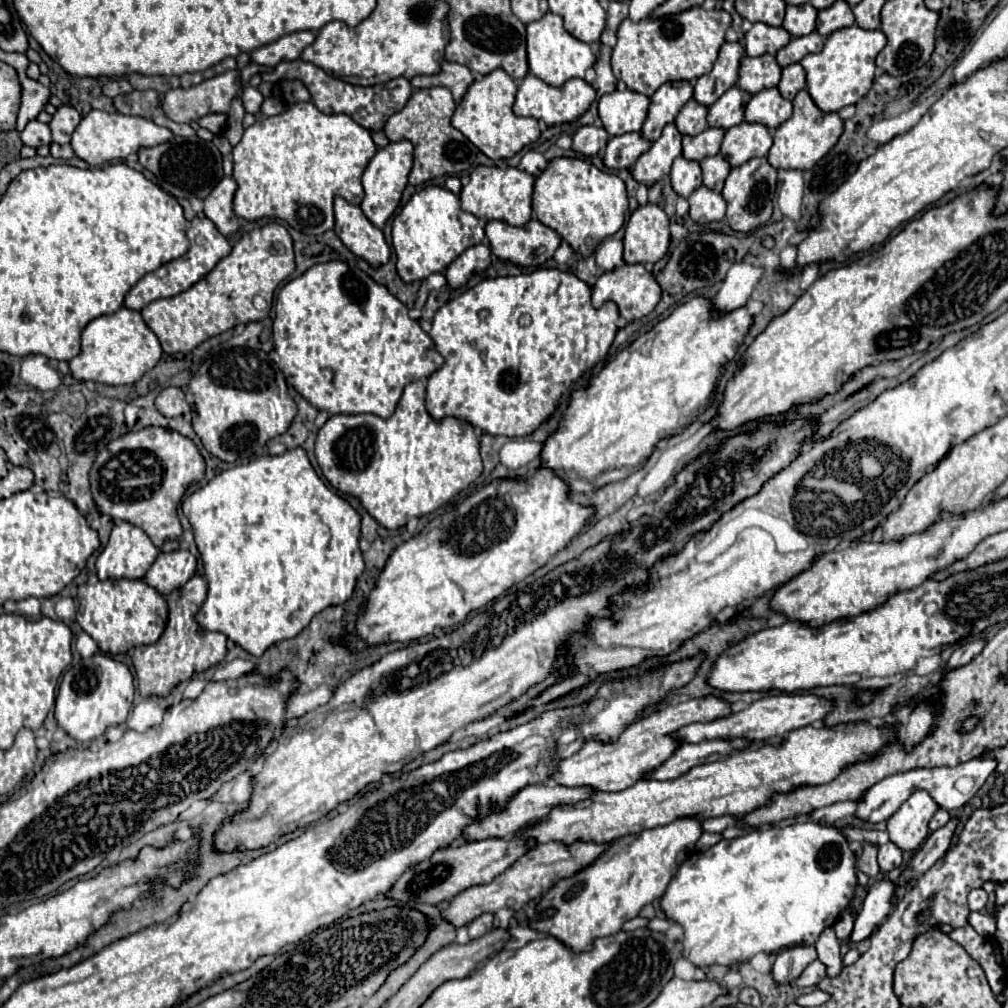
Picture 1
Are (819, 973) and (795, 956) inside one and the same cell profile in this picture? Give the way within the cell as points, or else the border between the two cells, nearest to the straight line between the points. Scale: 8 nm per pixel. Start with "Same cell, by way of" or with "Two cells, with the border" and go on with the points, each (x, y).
Two cells, with the border (794, 985), (796, 979), (804, 972), (804, 969), (817, 958)

